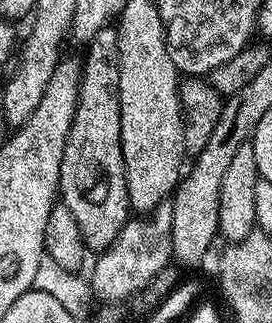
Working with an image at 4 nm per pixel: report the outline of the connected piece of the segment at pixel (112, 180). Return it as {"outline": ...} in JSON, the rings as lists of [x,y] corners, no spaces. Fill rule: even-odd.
{"outline":[[[112,35],[87,42],[86,49],[88,54],[82,57],[76,114],[68,132],[66,147],[62,151],[58,197],[74,215],[87,248],[103,251],[116,242],[122,227],[130,220],[128,188],[120,146],[120,56],[115,36]]]}

